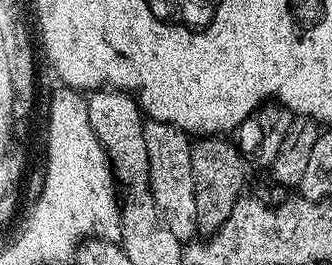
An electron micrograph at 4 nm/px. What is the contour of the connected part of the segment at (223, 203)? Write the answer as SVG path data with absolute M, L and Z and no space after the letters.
M219 135L200 138L192 145L190 166L195 193L196 229L202 236L209 236L219 230L228 218L237 201L241 199L246 176L244 156L231 144L231 139Z

